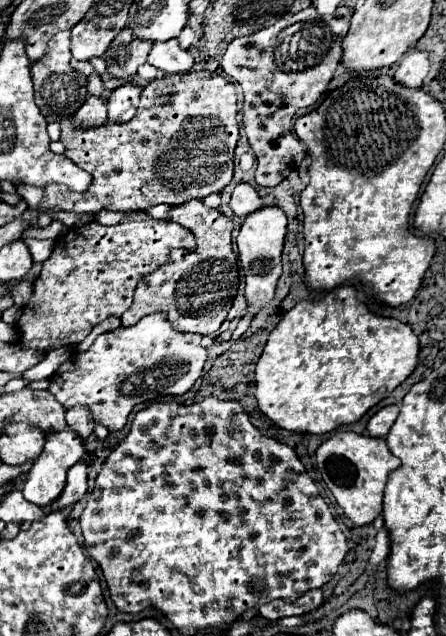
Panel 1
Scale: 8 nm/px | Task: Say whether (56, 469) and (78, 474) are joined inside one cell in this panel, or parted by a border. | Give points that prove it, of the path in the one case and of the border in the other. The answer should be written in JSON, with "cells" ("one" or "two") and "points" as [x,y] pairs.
{"cells":"two","points":[[44,508],[52,503],[54,499],[59,498],[60,493],[62,493],[66,486],[67,472],[78,461],[85,459]]}

